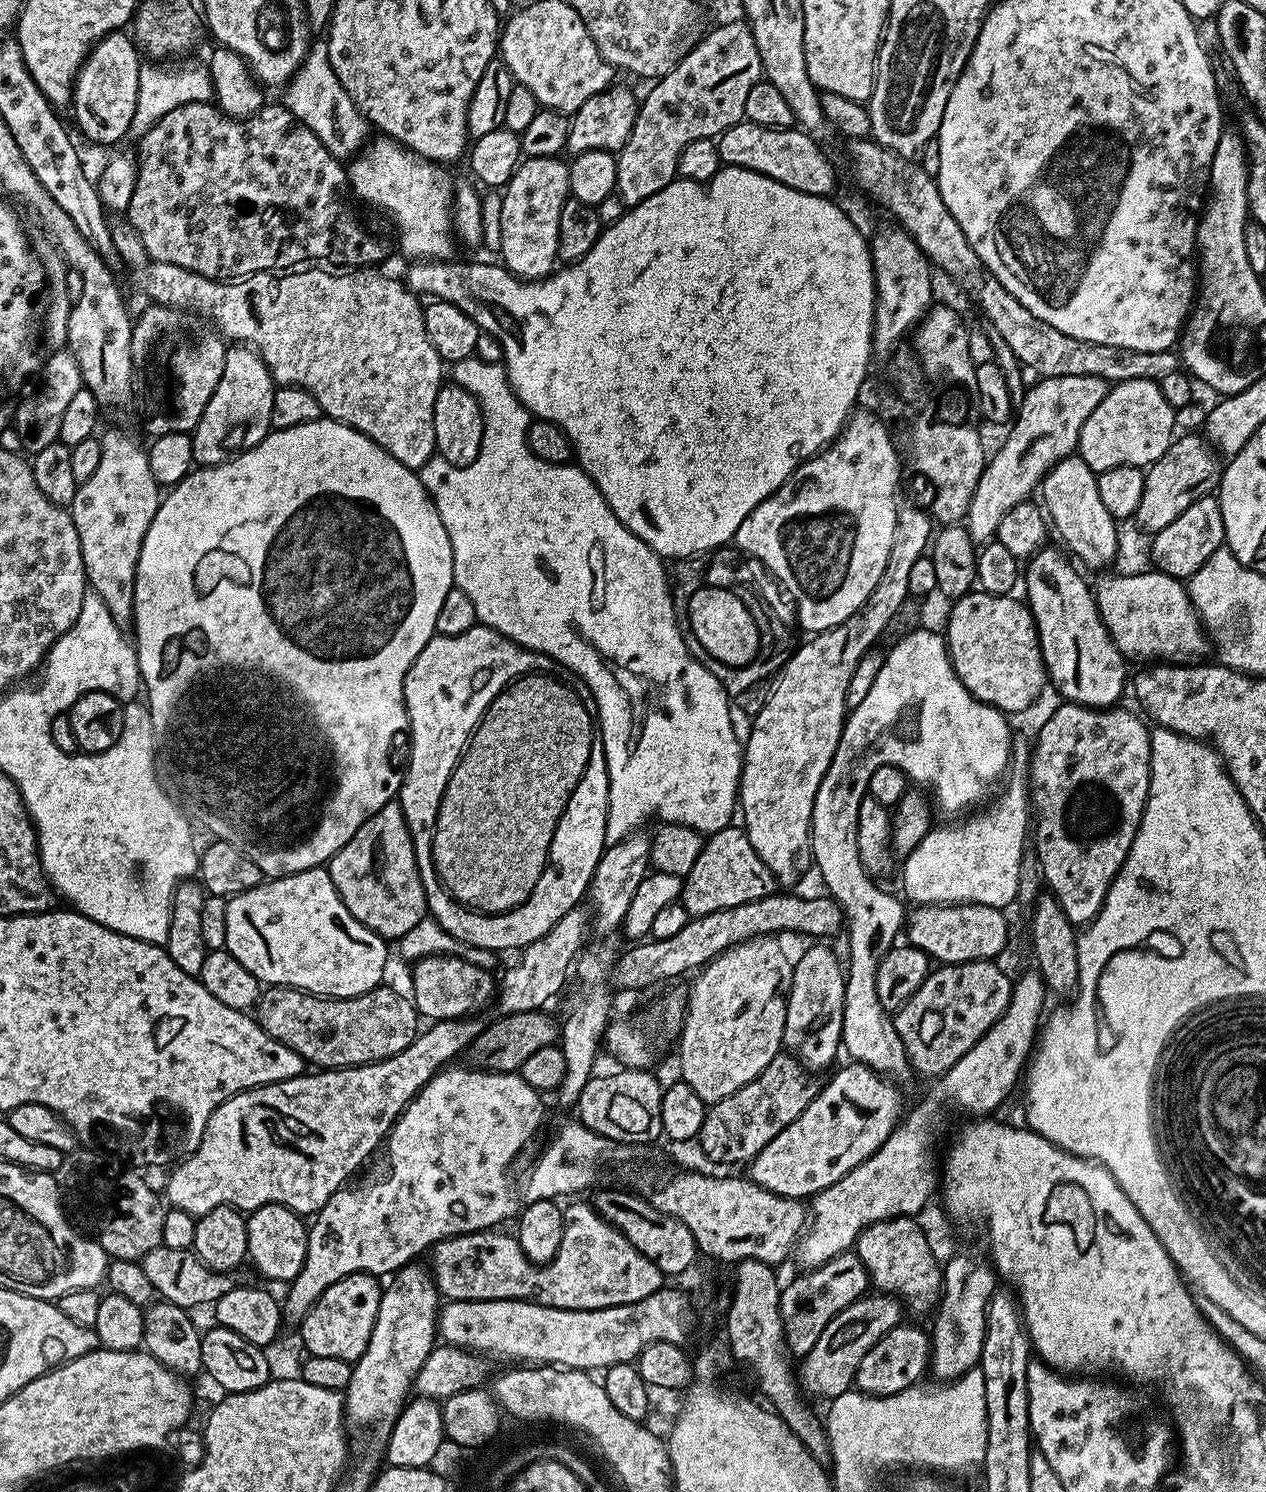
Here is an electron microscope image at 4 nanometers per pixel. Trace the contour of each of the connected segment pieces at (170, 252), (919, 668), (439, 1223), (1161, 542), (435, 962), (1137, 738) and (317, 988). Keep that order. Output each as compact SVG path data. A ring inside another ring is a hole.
M190 102L170 110L154 122L153 126L138 141L140 156L136 166L136 181L134 182L134 198L130 198L130 206L126 219L138 230L138 238L142 238L142 246L146 246L149 257L158 264L173 264L182 266L194 274L202 274L211 280L239 280L252 276L255 272L275 272L281 270L296 270L301 266L323 268L325 270L359 270L380 266L384 260L384 244L356 217L352 208L344 205L344 192L348 176L345 165L322 146L322 142L302 122L284 107L283 103L265 103L252 116L244 120L236 120L225 116L215 103Z
M916 626L914 628L915 629L913 630L913 632L906 633L905 636L902 637L901 640L898 641L897 644L894 645L892 649L890 649L889 651L887 650L886 655L884 657L884 664L883 666L881 666L881 670L878 671L878 676L875 678L874 684L872 685L872 687L870 687L870 690L867 691L866 698L863 699L863 701L859 703L856 706L856 708L851 709L851 711L847 713L846 719L844 721L844 729L842 730L842 738L838 742L838 750L834 750L834 758L832 759L832 761L830 762L830 766L826 770L826 778L822 778L822 782L818 786L818 794L814 798L814 810L812 811L812 862L813 862L815 871L817 870L820 871L820 876L822 879L824 879L825 886L828 887L828 888L825 888L827 895L831 896L832 899L837 900L840 903L840 909L844 911L844 919L846 921L846 924L902 924L902 912L900 914L900 908L898 905L896 905L895 898L892 897L890 893L883 892L883 890L880 889L878 885L876 885L879 883L877 883L877 881L873 879L873 877L869 876L868 873L864 871L864 863L860 861L860 851L858 850L858 806L860 805L861 802L863 802L864 797L867 793L868 783L870 782L870 774L874 774L874 770L878 770L878 766L894 766L895 768L901 768L901 770L904 772L904 775L908 777L909 781L911 781L913 785L926 784L930 788L936 788L932 792L933 797L931 796L931 799L934 801L934 804L935 804L934 799L936 799L936 804L938 807L941 808L942 811L944 812L964 812L967 810L968 807L971 806L971 804L978 803L979 800L983 798L984 792L980 788L960 788L960 787L962 787L963 784L970 783L971 780L978 779L980 776L980 771L983 770L984 763L986 763L987 760L988 760L989 778L992 780L998 779L997 781L999 781L1001 777L1003 777L1005 773L1007 773L1009 763L1012 759L1012 738L1013 738L1014 732L1013 732L1013 729L1012 730L1008 729L1009 717L1005 715L1005 713L998 711L997 708L992 708L989 706L989 704L983 704L981 700L975 700L972 697L972 695L970 695L970 693L966 690L966 686L962 686L962 682L958 678L958 674L956 673L956 671L954 670L954 666L952 665L952 659L948 657L948 645L946 643L945 637L941 635L941 633L932 632L927 627Z
M448 1066L445 1067L443 1070L436 1073L435 1076L433 1076L432 1081L430 1081L424 1089L416 1095L412 1101L407 1104L401 1112L400 1117L396 1120L395 1124L392 1126L391 1132L388 1133L386 1137L386 1147L383 1149L384 1157L380 1160L380 1173L377 1174L377 1176L372 1176L369 1178L368 1181L365 1182L365 1184L356 1184L353 1183L351 1186L345 1186L343 1188L339 1188L337 1192L334 1193L334 1195L326 1202L326 1206L322 1206L320 1208L320 1211L315 1213L314 1219L316 1220L313 1222L313 1224L310 1224L310 1227L308 1228L308 1249L306 1250L306 1258L302 1262L302 1270L298 1270L298 1274L290 1283L287 1285L288 1293L285 1294L285 1296L282 1296L282 1316L285 1321L288 1320L290 1323L293 1324L293 1326L299 1325L301 1321L303 1321L304 1316L310 1309L318 1302L318 1298L320 1295L331 1286L334 1282L338 1282L342 1278L346 1278L350 1274L354 1274L355 1272L369 1272L370 1275L375 1276L377 1278L384 1278L387 1277L389 1274L395 1274L400 1271L400 1269L404 1268L406 1265L413 1263L417 1259L416 1255L419 1254L419 1252L427 1253L429 1249L431 1249L433 1246L440 1243L442 1240L447 1240L454 1236L466 1236L470 1232L482 1232L485 1230L492 1230L495 1229L497 1226L503 1225L500 1224L503 1222L503 1220L511 1221L513 1217L517 1215L518 1212L518 1204L516 1208L516 1200L514 1197L512 1197L512 1184L510 1181L508 1181L508 1171L512 1168L512 1159L515 1158L516 1155L519 1154L520 1151L523 1150L524 1147L528 1144L528 1139L531 1138L532 1135L535 1134L536 1131L540 1128L540 1123L544 1120L544 1104L542 1101L541 1093L535 1092L534 1089L532 1089L531 1086L527 1084L523 1080L523 1078L520 1077L519 1074L514 1072L486 1072L483 1071L475 1066L467 1066L468 1068L452 1068L456 1066Z
M1215 495L1204 496L1198 502L1186 506L1170 526L1158 530L1152 536L1151 567L1157 572L1165 572L1168 576L1191 578L1218 549L1225 547L1224 527L1222 526L1222 510L1219 499Z
M459 955L424 956L415 961L412 968L411 999L416 1011L428 1022L437 1020L458 1020L471 1017L484 1003L497 995L498 984L484 968L471 964L468 960L459 960Z
M1060 702L1060 705L1049 714L1048 721L1041 726L1036 740L1034 736L1034 747L1028 770L1030 804L1034 809L1034 847L1037 850L1038 858L1041 860L1047 891L1056 897L1056 901L1062 906L1066 918L1070 918L1070 922L1077 926L1091 924L1093 918L1102 910L1106 894L1110 890L1114 878L1120 872L1120 867L1124 865L1130 854L1130 846L1138 834L1140 823L1144 817L1144 807L1148 801L1150 778L1152 777L1152 732L1149 725L1139 715L1137 716L1132 712L1127 712L1124 706L1088 708L1085 704Z
M324 866L265 879L256 888L239 892L228 900L224 948L264 986L301 988L303 992L333 996L335 1000L361 996L381 987L380 979L388 964L387 947L384 937L372 932L346 910Z

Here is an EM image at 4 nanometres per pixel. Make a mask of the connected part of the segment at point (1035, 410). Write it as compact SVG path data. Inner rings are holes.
M1056 375L1037 379L1036 384L1025 394L1021 404L1017 405L1013 422L1009 427L1006 442L991 455L984 467L982 477L975 488L974 498L968 507L964 524L973 543L984 544L991 541L1002 518L1018 504L1025 503L1031 496L1032 490L1039 487L1049 469L1060 460L1071 455L1078 447L1082 426L1094 412L1095 407L1109 390L1107 380L1094 375Z

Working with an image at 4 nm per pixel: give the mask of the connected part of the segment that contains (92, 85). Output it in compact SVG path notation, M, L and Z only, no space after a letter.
M127 31L112 32L92 45L92 51L76 75L71 103L71 107L76 108L76 120L87 139L107 146L116 146L119 140L125 139L138 99L141 63L141 53Z

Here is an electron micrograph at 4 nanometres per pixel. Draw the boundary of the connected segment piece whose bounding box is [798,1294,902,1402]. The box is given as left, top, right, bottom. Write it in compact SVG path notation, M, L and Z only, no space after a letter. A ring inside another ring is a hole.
M865 1294L855 1300L846 1310L842 1310L822 1330L818 1342L814 1342L814 1350L810 1350L799 1361L798 1383L805 1393L813 1392L816 1396L825 1396L825 1401L853 1387L856 1371L870 1351L870 1346L878 1342L890 1330L894 1330L902 1322L902 1304L895 1296L887 1294Z

